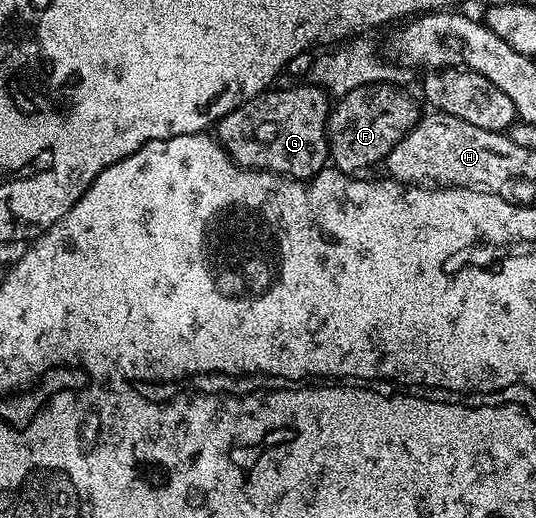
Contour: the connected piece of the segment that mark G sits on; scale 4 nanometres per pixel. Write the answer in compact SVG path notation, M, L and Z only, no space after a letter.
M290 85L294 86L288 86L285 90L269 88L263 94L246 100L246 104L216 123L214 137L238 165L248 170L269 170L272 174L307 180L325 169L330 162L330 94L318 85Z

